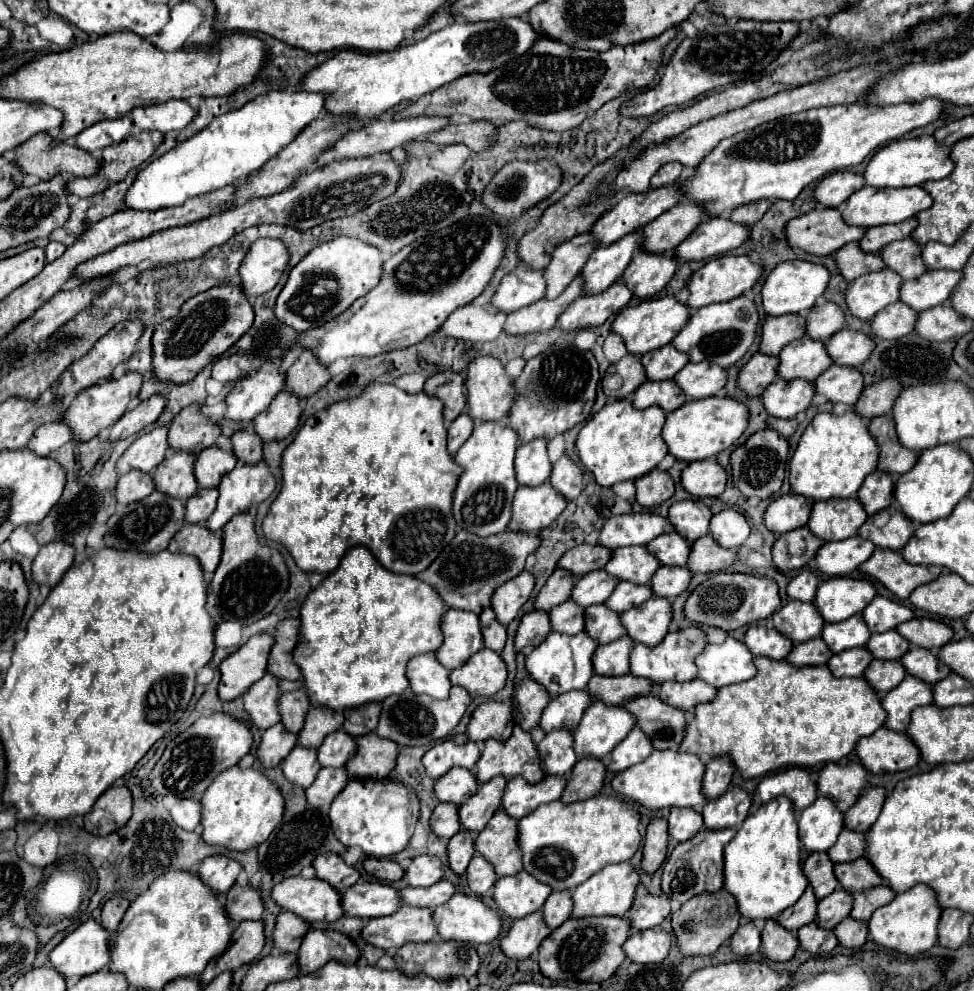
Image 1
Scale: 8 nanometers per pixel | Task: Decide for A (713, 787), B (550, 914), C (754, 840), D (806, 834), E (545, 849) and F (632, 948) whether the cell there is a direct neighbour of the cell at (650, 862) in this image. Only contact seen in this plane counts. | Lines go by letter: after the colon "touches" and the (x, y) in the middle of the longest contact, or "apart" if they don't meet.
A: apart
B: apart
C: apart
D: apart
E: touches (642, 839)
F: apart

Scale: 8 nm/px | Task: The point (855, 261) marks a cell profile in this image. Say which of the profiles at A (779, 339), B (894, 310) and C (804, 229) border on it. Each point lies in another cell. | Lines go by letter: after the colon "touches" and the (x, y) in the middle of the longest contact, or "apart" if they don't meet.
A: apart
B: apart
C: touches (845, 244)

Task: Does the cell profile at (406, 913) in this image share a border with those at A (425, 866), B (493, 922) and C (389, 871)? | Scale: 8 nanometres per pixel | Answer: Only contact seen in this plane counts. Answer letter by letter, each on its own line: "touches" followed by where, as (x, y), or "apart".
A: apart
B: touches (435, 924)
C: apart

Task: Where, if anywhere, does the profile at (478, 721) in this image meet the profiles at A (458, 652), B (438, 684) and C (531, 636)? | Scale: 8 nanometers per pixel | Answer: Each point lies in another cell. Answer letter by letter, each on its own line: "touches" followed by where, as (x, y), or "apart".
A: apart
B: apart
C: apart

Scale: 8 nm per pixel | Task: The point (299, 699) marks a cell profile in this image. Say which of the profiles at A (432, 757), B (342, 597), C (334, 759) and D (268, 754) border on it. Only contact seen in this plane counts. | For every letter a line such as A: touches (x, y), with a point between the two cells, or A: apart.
A: apart
B: touches (308, 696)
C: apart
D: touches (287, 728)

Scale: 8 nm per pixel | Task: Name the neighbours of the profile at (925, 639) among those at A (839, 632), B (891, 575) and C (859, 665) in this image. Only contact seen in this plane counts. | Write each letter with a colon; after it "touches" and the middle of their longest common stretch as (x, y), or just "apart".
A: apart
B: apart
C: apart

